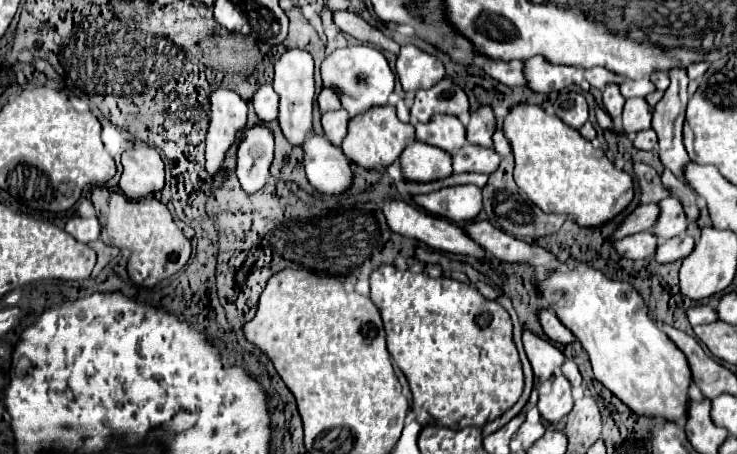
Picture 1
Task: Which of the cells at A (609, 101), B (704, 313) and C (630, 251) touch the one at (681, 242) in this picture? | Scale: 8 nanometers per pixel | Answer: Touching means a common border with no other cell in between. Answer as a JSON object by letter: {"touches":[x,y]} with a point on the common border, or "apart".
{"A":"apart","B":"apart","C":{"touches":[654,251]}}

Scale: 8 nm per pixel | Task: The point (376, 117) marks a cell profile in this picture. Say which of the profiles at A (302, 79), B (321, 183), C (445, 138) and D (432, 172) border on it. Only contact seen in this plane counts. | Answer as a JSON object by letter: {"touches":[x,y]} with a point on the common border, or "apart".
{"A":"apart","B":{"touches":[346,155]},"C":{"touches":[414,131]},"D":{"touches":[404,149]}}

